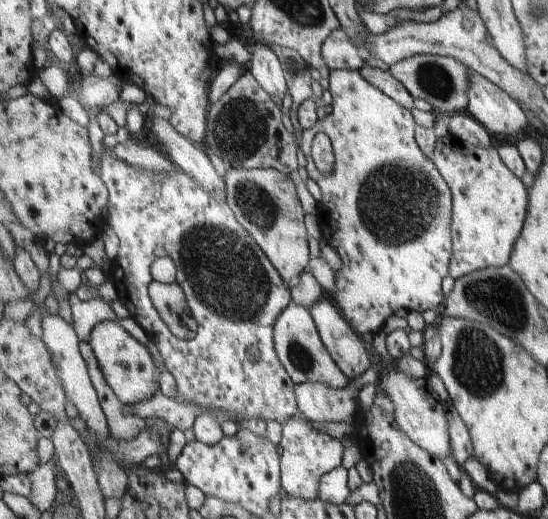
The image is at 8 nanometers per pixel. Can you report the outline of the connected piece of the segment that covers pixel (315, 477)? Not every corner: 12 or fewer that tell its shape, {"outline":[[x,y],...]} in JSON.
{"outline":[[299,411],[279,442],[282,487],[316,500],[345,445]]}

